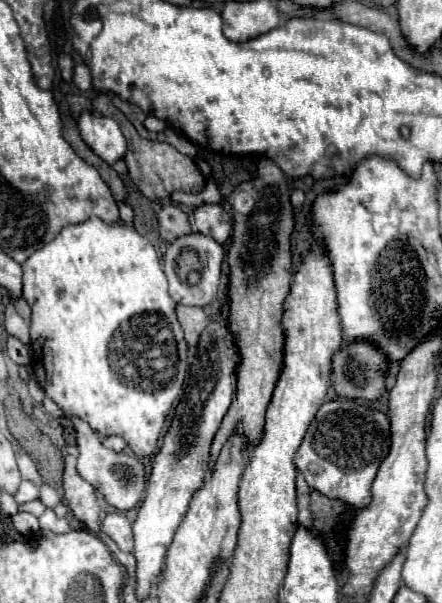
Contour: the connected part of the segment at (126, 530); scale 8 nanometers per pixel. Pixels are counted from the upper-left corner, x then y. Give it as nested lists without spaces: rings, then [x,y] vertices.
[[[111,512],[105,516],[101,530],[115,540],[115,544],[123,550],[123,552],[131,552],[133,550],[133,532],[131,532],[131,522],[125,518],[125,514],[119,512]]]

